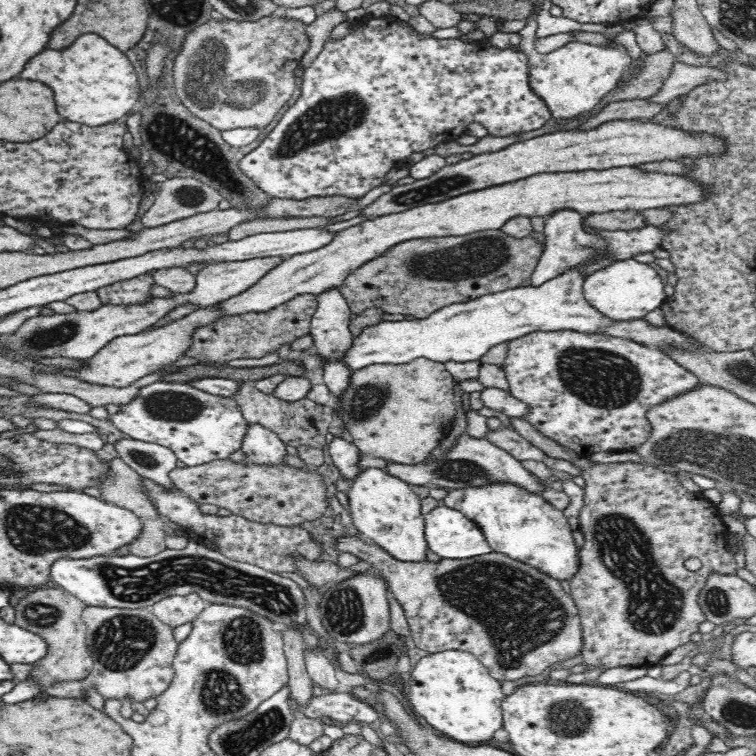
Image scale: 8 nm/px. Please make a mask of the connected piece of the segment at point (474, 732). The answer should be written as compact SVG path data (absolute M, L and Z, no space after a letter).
M444 650L421 658L404 683L404 690L415 714L422 716L438 734L472 745L490 740L494 733L503 728L501 704L505 696L501 683L473 654L462 650Z

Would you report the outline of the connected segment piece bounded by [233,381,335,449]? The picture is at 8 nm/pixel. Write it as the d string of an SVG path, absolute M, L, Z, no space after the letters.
M251 381L238 383L239 387L233 399L238 403L248 424L260 424L268 428L274 431L284 441L284 444L296 448L300 445L308 445L322 449L326 444L325 436L328 433L328 426L335 416L332 406L316 404L308 397L294 402L281 401L273 394L266 394L258 390Z

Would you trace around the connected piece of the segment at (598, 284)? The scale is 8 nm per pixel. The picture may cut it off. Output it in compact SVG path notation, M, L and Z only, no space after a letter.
M634 259L614 261L589 274L584 280L583 296L596 311L616 322L643 318L649 312L661 308L667 299L664 294L664 282L658 272L648 263Z

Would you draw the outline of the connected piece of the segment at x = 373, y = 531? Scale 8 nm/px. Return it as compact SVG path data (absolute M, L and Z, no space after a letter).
M370 467L356 474L347 497L350 517L362 535L373 540L395 560L401 562L428 560L429 547L425 536L421 499L412 491L410 484L390 476L384 469Z

